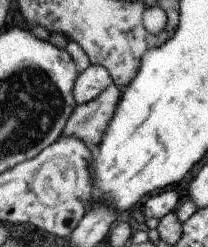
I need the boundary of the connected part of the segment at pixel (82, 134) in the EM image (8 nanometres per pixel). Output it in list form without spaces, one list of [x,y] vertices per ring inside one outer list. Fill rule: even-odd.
[[[111,84],[111,86],[107,86],[107,90],[103,90],[97,96],[97,100],[77,106],[63,136],[65,138],[79,138],[91,150],[97,150],[97,146],[101,144],[103,134],[115,114],[119,98],[121,98],[121,88]]]

